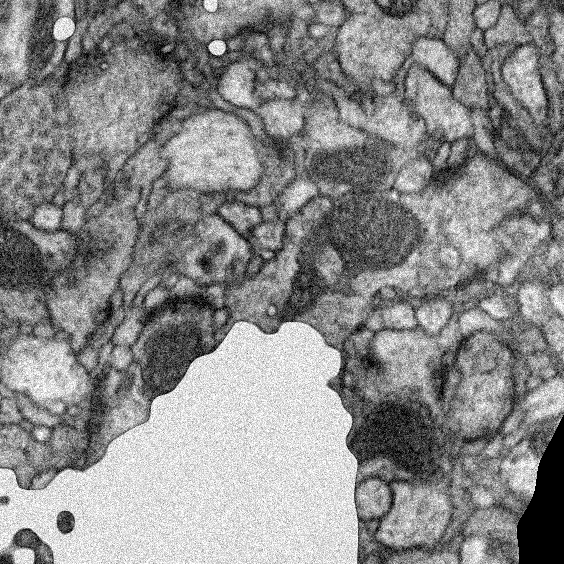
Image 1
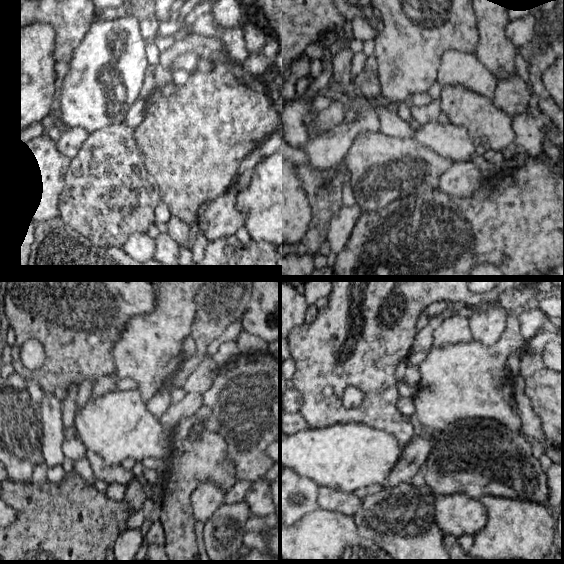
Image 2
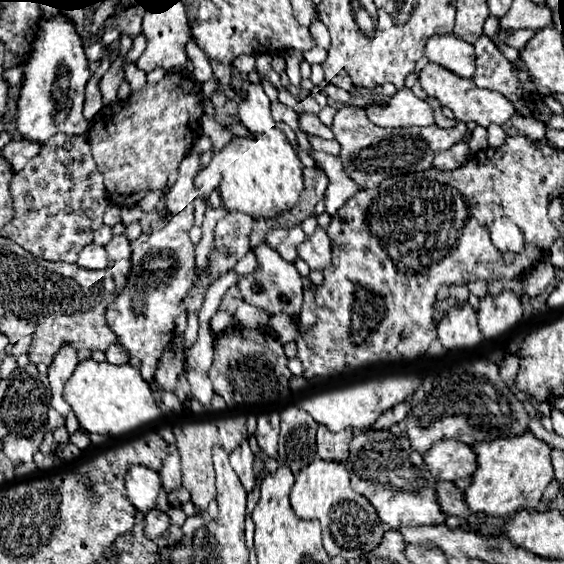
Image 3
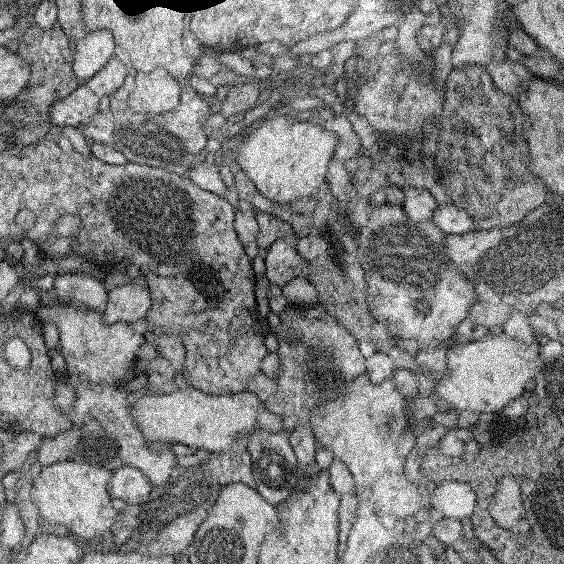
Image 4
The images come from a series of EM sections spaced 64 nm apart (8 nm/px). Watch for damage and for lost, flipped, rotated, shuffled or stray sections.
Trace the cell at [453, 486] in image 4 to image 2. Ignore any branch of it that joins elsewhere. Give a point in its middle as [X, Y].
[128, 545]

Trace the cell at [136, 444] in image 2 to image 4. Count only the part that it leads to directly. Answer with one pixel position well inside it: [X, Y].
[485, 374]

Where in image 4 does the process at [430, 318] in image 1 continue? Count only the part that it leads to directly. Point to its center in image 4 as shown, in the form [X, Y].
[81, 288]

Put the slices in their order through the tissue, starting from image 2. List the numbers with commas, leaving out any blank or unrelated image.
2, 1, 3, 4

